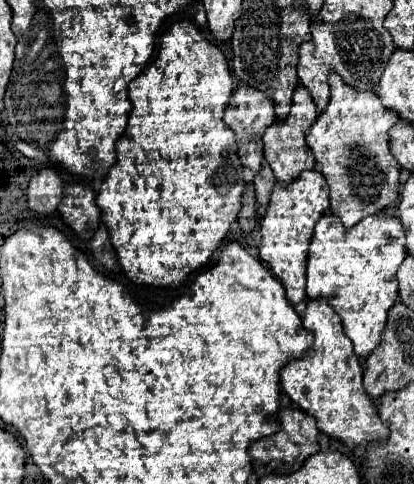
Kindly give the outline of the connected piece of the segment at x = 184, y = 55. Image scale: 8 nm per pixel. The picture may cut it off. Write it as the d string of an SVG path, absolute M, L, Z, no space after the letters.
M189 18L175 22L167 32L161 34L159 38L159 52L157 58L129 84L129 100L131 100L131 112L129 112L129 124L127 130L123 132L123 136L117 140L117 162L115 166L109 170L109 174L105 176L101 190L97 194L97 206L103 212L103 222L109 228L109 236L111 236L111 244L117 252L119 264L123 268L123 272L127 274L129 280L133 280L135 284L147 284L147 286L181 286L187 276L195 270L199 270L201 266L205 266L213 254L215 248L219 248L221 240L227 236L231 224L237 218L237 212L241 208L241 194L243 194L243 174L241 174L241 162L237 160L237 144L235 144L235 136L233 130L227 128L227 124L223 122L223 110L229 104L233 92L233 76L229 72L229 64L227 58L221 50L221 46L213 44L205 32Z

